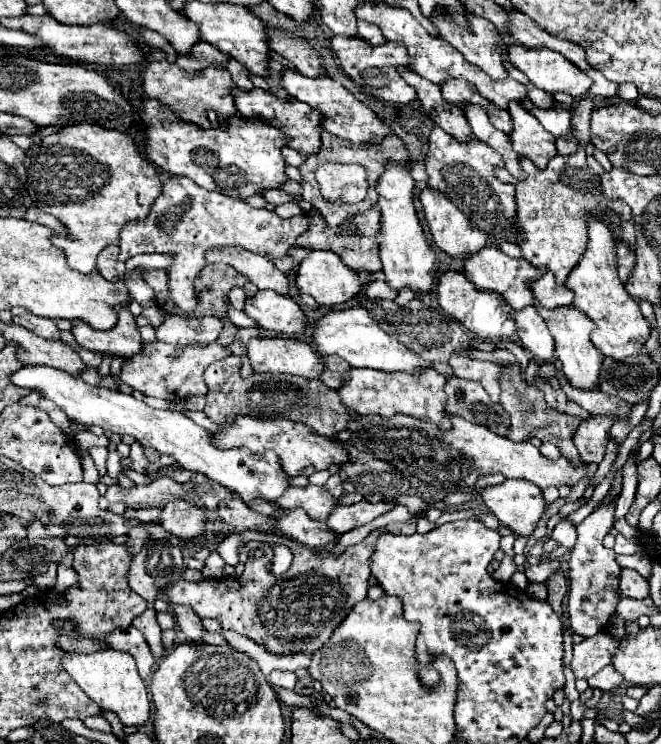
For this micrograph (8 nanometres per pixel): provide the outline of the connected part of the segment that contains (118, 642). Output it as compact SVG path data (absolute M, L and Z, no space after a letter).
M126 627L126 629L116 629L110 635L106 635L104 639L98 639L100 643L104 643L106 647L118 649L118 651L126 651L136 659L138 665L138 673L140 677L146 681L154 669L154 655L148 649L148 643L144 639L144 635L134 629L134 627Z

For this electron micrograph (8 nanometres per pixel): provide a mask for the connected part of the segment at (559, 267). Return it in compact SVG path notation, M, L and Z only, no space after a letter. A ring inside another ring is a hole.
M582 127L578 139L578 151L570 157L552 157L546 169L536 169L524 181L516 181L506 169L496 169L496 177L508 181L516 187L516 245L522 249L522 257L530 261L534 267L542 267L554 273L556 281L564 285L570 269L578 263L586 249L586 213L602 215L604 209L612 209L622 217L620 237L632 247L634 241L634 225L626 225L626 217L630 217L630 207L620 201L606 197L602 193L600 177L586 163L586 145L590 143L590 131Z

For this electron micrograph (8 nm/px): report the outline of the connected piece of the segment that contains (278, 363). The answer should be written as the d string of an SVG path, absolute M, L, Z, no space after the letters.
M254 337L248 343L248 359L254 369L254 373L288 373L288 375L300 375L306 379L320 379L322 373L322 357L314 353L314 347L298 341L298 339L284 339L284 337Z

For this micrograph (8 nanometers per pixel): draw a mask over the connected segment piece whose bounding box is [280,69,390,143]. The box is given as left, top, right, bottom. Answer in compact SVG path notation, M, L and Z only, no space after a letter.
M284 69L280 85L286 89L288 95L292 95L298 101L304 101L304 103L312 105L314 109L318 109L324 115L322 127L326 131L330 131L332 135L344 139L344 141L350 141L350 143L378 143L384 135L390 133L390 129L378 119L378 115L372 109L368 109L348 89L344 89L338 81L334 81L330 77L310 79L310 77L300 75L294 69Z

